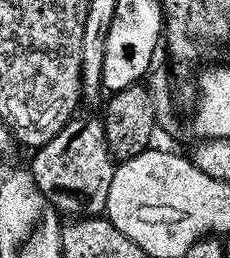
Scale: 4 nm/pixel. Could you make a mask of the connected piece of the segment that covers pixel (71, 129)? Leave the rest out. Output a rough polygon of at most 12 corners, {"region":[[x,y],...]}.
{"region":[[99,118],[69,119],[30,172],[61,216],[100,217],[117,164]]}

